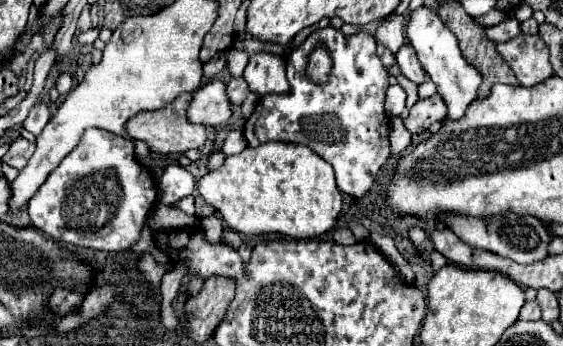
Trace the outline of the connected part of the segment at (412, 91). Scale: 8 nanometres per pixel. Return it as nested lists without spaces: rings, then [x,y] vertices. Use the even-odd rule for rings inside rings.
[[[402,74],[398,76],[398,84],[404,88],[404,92],[406,92],[406,108],[412,108],[414,104],[416,104],[416,100],[418,100],[418,86],[414,84],[414,82],[410,82],[408,78],[404,78]]]

